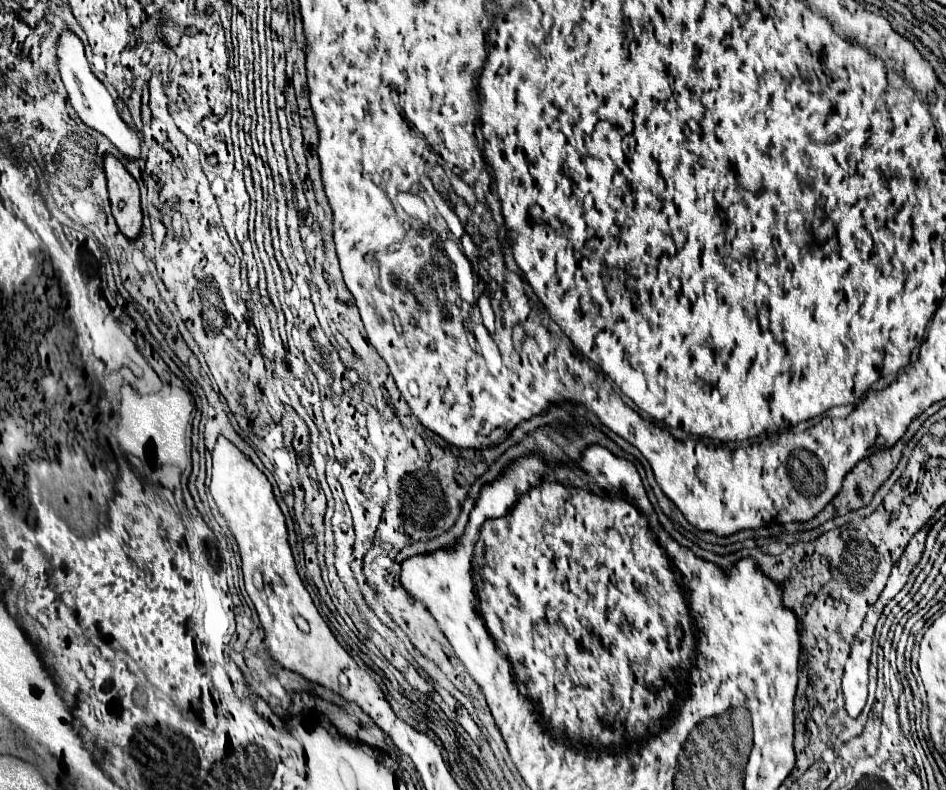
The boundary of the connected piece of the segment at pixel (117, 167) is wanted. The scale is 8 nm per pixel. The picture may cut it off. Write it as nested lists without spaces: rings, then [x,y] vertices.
[[[106,156],[104,168],[106,168],[112,216],[118,224],[120,232],[128,240],[136,240],[142,232],[142,210],[140,210],[138,184],[126,172],[124,164],[114,156]]]

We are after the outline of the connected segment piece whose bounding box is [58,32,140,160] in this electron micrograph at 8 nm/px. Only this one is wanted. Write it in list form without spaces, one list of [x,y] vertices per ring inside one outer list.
[[[62,32],[60,40],[58,40],[58,68],[60,68],[60,74],[62,74],[62,82],[64,82],[66,90],[68,90],[68,98],[72,102],[74,110],[78,112],[80,120],[84,124],[88,124],[90,128],[98,130],[100,134],[104,134],[116,146],[120,156],[124,156],[128,160],[138,160],[140,158],[140,138],[120,118],[112,96],[104,88],[104,84],[92,74],[90,64],[88,64],[86,56],[84,56],[84,46],[82,46],[80,38],[74,36],[74,32]]]

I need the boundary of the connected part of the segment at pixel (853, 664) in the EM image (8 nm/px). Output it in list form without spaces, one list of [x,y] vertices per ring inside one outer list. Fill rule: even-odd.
[[[854,638],[850,658],[844,666],[842,676],[842,692],[844,692],[844,708],[848,716],[856,718],[868,696],[868,658],[872,652],[872,638]]]

